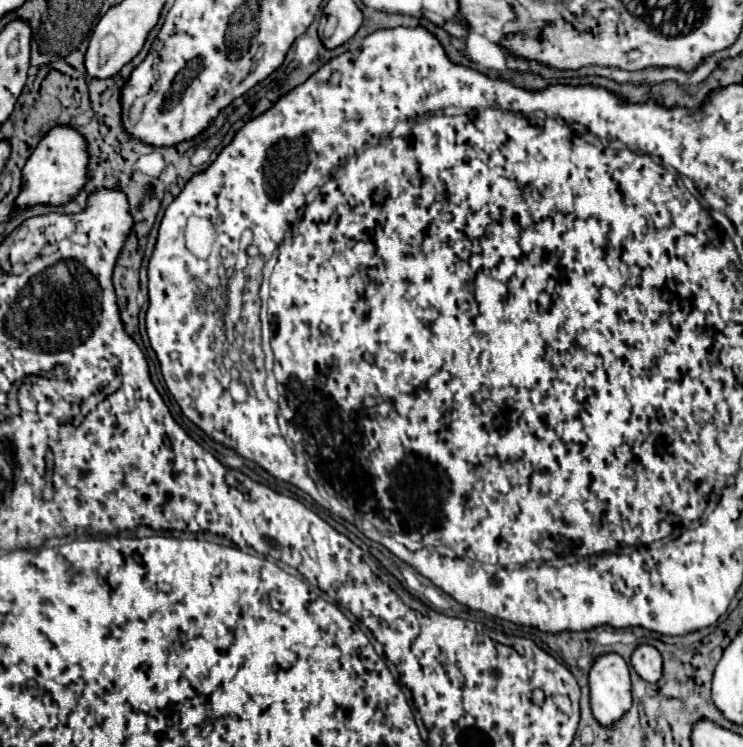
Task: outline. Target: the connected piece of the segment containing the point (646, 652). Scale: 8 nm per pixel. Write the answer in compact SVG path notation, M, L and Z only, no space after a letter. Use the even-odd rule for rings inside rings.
M652 645L636 647L632 653L632 667L648 683L656 683L662 677L662 657Z

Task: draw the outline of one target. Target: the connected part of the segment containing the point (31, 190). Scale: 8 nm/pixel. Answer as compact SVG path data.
M66 125L54 127L24 165L24 193L16 199L16 205L36 205L36 203L48 203L48 205L62 205L70 201L80 187L88 179L88 151L86 141L76 133L76 129L68 129Z

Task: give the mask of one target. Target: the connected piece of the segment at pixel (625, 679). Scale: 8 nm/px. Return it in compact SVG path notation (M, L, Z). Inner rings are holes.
M616 653L600 655L590 669L590 705L596 721L610 729L632 707L630 671Z

